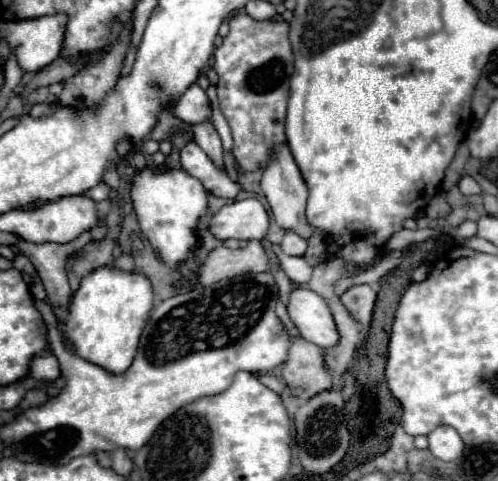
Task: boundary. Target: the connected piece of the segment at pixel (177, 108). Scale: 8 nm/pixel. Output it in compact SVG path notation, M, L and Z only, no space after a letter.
M192 84L184 94L182 98L172 104L172 114L178 116L180 120L196 126L196 124L202 124L202 122L210 122L212 120L212 108L210 108L210 100L206 96L206 92L198 86L198 84Z

